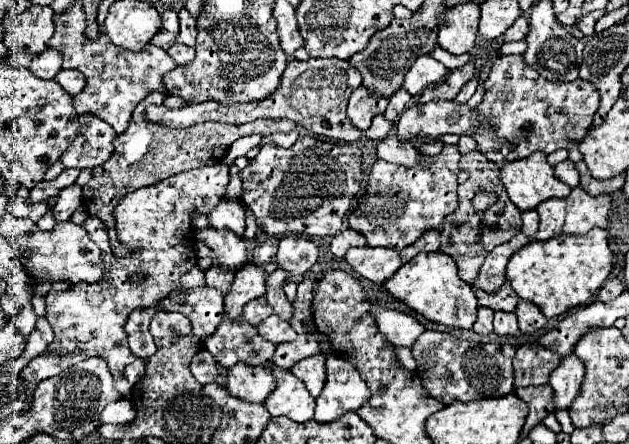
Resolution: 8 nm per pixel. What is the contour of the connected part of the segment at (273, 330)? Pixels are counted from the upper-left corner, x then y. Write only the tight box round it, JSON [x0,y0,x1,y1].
[257,316,297,344]

